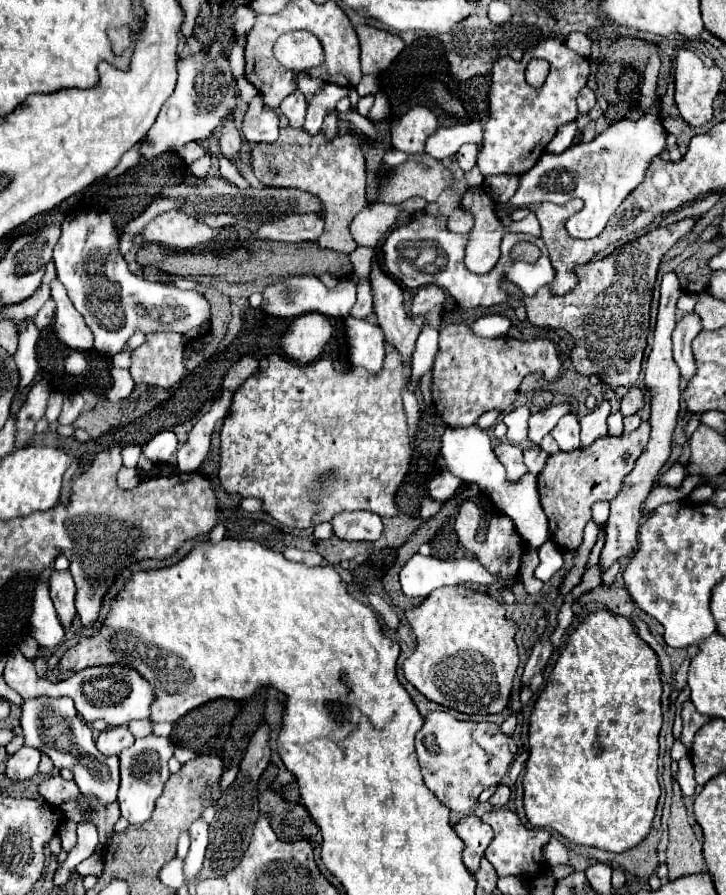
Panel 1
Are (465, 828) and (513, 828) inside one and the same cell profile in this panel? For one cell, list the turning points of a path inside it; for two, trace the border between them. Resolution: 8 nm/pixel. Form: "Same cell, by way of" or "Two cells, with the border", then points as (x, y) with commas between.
Two cells, with the border (481, 817), (482, 820), (486, 822), (486, 824), (489, 824), (492, 827), (493, 840), (492, 842), (490, 842), (490, 844)

